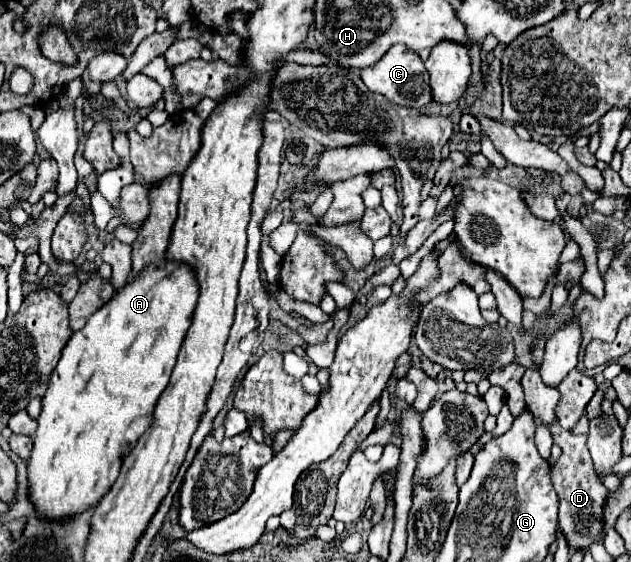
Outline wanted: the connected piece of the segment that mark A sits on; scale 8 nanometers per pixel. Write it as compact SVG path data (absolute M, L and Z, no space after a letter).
M161 261L161 267L149 267L149 271L143 271L133 283L127 283L117 291L107 307L95 311L87 325L67 341L63 355L51 373L49 387L41 397L41 415L33 437L33 451L27 459L29 501L41 521L65 523L75 519L97 507L113 487L123 459L147 431L155 403L169 383L195 303L197 279L193 279L193 271L189 271L185 263Z

